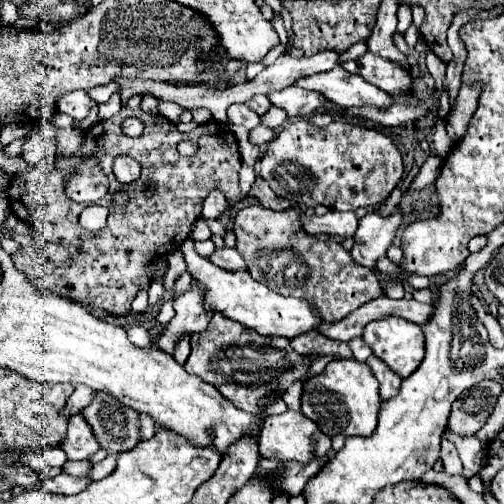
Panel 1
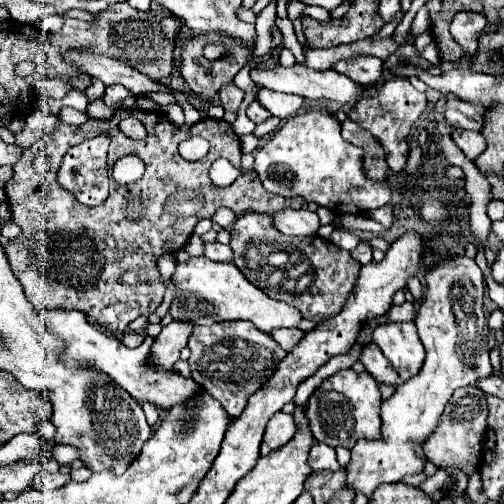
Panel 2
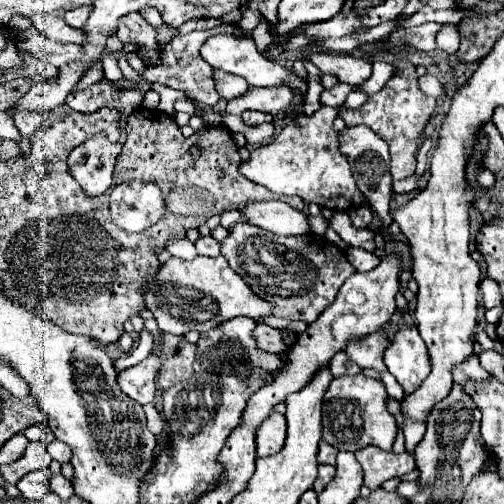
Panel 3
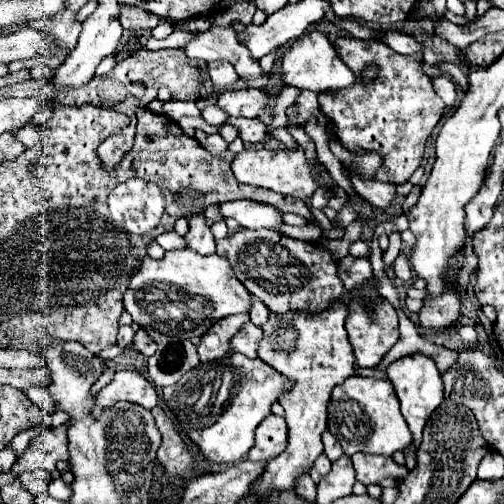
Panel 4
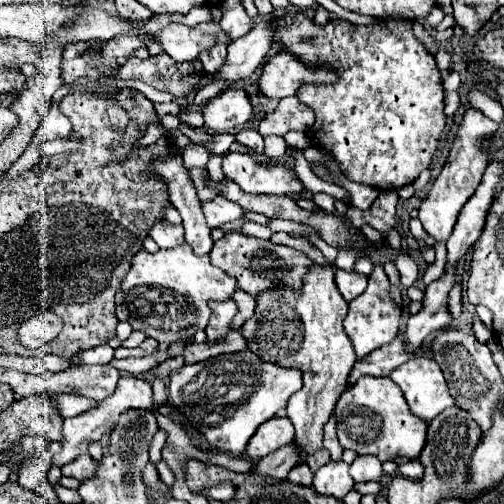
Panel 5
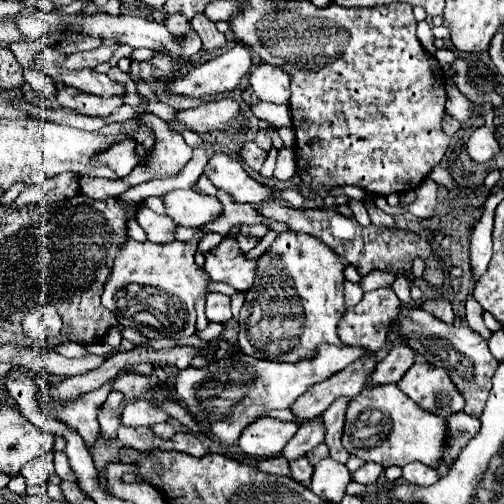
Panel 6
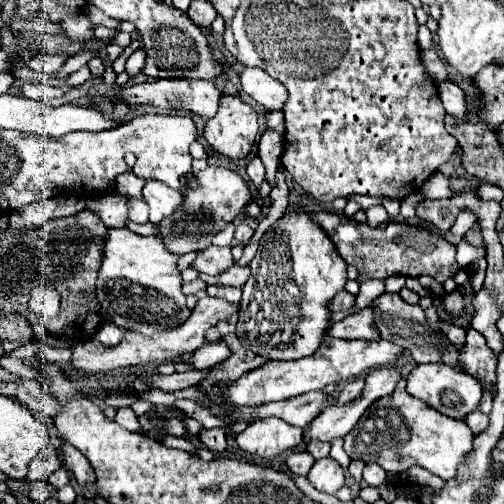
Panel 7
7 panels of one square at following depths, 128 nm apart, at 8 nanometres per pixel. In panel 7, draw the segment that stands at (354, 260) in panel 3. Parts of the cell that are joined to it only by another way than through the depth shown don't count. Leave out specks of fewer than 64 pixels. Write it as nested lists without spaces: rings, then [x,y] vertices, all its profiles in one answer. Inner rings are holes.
[[[342,290],[342,292],[338,292],[338,296],[332,298],[332,310],[334,312],[346,312],[346,310],[354,308],[354,300],[356,300],[356,296]]]

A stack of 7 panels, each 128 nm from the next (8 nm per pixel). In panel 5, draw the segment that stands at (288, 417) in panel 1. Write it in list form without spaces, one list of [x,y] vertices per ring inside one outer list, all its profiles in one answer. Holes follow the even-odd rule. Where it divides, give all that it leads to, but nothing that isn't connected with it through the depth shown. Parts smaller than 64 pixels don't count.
[[[274,416],[272,420],[266,420],[248,442],[248,458],[260,460],[270,452],[276,452],[276,448],[282,448],[294,440],[294,426],[288,418]]]

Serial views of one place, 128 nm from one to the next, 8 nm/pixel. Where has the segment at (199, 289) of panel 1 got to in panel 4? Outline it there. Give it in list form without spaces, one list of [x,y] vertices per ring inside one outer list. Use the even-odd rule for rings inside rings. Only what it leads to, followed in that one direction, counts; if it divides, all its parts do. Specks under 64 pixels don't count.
[[[122,370],[122,372],[116,372],[114,380],[98,392],[96,412],[102,412],[104,408],[112,406],[116,400],[134,402],[144,406],[146,410],[152,410],[158,404],[158,394],[142,372]]]

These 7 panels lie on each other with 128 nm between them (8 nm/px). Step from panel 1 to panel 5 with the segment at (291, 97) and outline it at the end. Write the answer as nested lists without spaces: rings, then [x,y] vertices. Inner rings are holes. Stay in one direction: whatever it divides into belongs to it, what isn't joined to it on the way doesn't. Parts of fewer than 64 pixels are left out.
[[[242,88],[224,90],[216,98],[212,98],[202,112],[206,120],[204,124],[212,132],[226,132],[230,128],[238,128],[254,116],[250,96]]]

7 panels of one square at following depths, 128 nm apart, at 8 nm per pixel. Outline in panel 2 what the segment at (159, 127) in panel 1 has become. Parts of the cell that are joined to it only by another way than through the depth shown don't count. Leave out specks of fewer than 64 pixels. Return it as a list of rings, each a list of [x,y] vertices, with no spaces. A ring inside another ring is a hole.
[[[120,108],[110,120],[102,122],[90,118],[84,126],[80,126],[80,130],[86,130],[84,140],[98,134],[108,134],[110,144],[144,144],[134,146],[134,156],[146,164],[146,176],[138,180],[144,216],[132,220],[126,214],[128,198],[124,192],[132,194],[132,190],[124,188],[114,188],[108,200],[100,206],[76,204],[76,200],[72,200],[56,182],[56,172],[62,160],[62,144],[40,144],[52,162],[50,172],[40,174],[40,180],[32,178],[32,174],[38,174],[34,166],[36,152],[28,154],[28,150],[24,150],[20,182],[26,178],[26,182],[32,182],[34,190],[20,188],[18,172],[14,176],[14,186],[12,178],[4,186],[12,220],[22,228],[22,234],[16,240],[10,240],[4,250],[8,252],[8,262],[12,264],[14,276],[20,280],[26,298],[36,310],[76,308],[112,332],[126,332],[132,320],[140,314],[150,316],[164,298],[166,288],[154,266],[156,258],[184,248],[198,220],[210,218],[220,206],[228,206],[238,216],[252,210],[274,216],[280,210],[302,208],[304,200],[300,198],[274,198],[274,194],[266,192],[260,180],[252,176],[252,172],[240,174],[228,188],[220,188],[210,180],[210,164],[218,156],[232,160],[232,166],[240,168],[240,140],[232,126],[224,120],[204,118],[192,126],[192,136],[204,136],[210,142],[206,158],[198,162],[188,162],[178,154],[178,144],[190,138],[190,134],[172,124],[164,112]],[[126,116],[134,116],[144,122],[148,130],[144,140],[130,140],[118,130],[116,122]]]

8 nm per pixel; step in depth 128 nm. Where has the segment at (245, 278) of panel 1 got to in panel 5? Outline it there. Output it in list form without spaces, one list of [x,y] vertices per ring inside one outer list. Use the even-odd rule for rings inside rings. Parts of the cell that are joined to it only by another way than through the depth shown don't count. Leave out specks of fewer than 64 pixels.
[[[188,244],[154,254],[140,250],[134,260],[120,292],[116,292],[116,316],[126,320],[134,330],[170,344],[192,338],[204,330],[210,320],[210,302],[226,302],[234,298],[238,284],[224,270],[216,268],[208,256],[196,256]]]

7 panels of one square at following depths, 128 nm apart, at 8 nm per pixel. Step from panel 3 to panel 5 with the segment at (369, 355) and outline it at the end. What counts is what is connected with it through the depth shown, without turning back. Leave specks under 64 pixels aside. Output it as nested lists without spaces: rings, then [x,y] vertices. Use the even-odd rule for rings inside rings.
[[[392,190],[392,192],[382,192],[368,210],[349,207],[346,212],[350,214],[348,218],[356,228],[360,229],[362,225],[369,224],[386,238],[388,232],[396,226],[396,202],[398,194],[396,190]],[[374,264],[374,272],[368,278],[368,288],[364,290],[364,294],[360,294],[356,300],[350,302],[350,310],[348,310],[348,316],[344,320],[344,330],[346,330],[348,338],[350,338],[350,342],[354,344],[358,360],[362,360],[372,350],[376,350],[376,348],[380,348],[384,344],[390,344],[398,334],[402,310],[390,298],[388,288],[390,288],[390,282],[388,282],[388,278],[384,274],[382,264]]]

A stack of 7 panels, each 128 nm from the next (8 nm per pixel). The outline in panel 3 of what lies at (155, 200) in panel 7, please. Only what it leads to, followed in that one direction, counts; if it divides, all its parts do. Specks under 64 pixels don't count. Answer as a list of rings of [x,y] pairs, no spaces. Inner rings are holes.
[[[280,200],[248,204],[240,212],[242,212],[246,222],[256,224],[260,228],[266,228],[278,236],[310,234],[308,214],[304,214],[304,212],[300,212],[300,210],[296,210],[290,204],[280,202]]]

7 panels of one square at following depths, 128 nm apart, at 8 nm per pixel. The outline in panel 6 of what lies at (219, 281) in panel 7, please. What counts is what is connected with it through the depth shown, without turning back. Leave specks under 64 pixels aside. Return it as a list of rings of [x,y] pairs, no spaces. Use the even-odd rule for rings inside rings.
[[[270,230],[258,243],[258,245],[246,253],[246,256],[252,259],[258,259],[268,248],[270,248],[271,244],[277,237],[277,233],[274,230]]]

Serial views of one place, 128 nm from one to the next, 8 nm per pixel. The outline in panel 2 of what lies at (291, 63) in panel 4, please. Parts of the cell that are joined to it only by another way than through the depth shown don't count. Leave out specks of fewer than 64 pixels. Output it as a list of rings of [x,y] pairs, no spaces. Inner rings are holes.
[[[354,56],[334,64],[334,70],[350,76],[350,80],[360,80],[364,86],[376,86],[384,82],[384,62],[376,56]]]

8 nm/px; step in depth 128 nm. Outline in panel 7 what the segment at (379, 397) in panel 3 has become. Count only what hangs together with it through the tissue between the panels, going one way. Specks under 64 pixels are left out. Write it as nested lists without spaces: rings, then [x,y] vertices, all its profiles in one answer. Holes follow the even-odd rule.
[[[402,378],[394,392],[376,400],[364,416],[356,422],[356,428],[344,436],[344,450],[352,460],[376,462],[388,472],[404,472],[410,466],[422,466],[442,480],[450,480],[456,474],[456,466],[464,462],[464,456],[472,450],[474,434],[462,420],[448,418],[418,398],[410,396]]]

